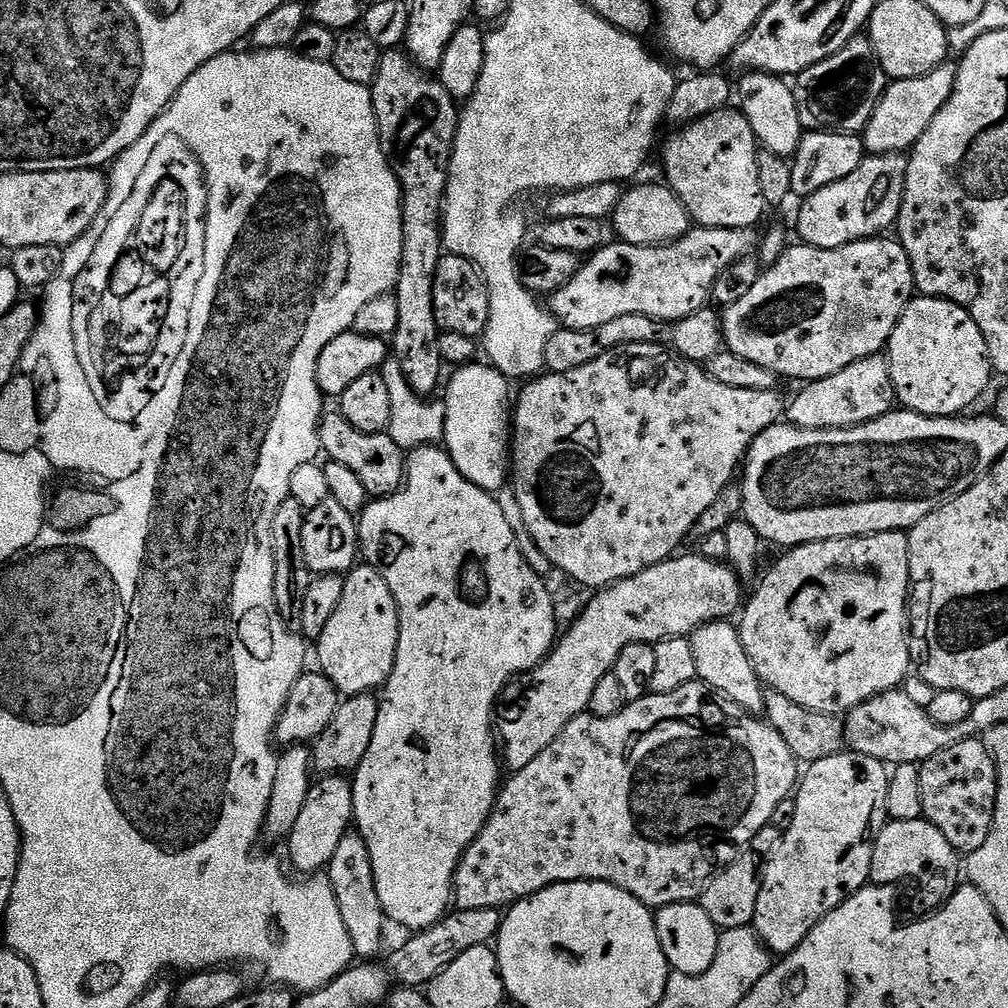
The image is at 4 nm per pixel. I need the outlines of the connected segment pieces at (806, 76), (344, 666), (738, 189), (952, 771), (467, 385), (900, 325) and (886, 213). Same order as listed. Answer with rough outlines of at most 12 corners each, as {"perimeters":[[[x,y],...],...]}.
{"perimeters":[[[867,35],[794,80],[813,132],[863,133],[890,81]],[[367,562],[315,641],[341,697],[388,683],[398,606]],[[729,106],[664,144],[702,228],[756,228],[758,145]],[[919,765],[923,819],[957,853],[994,822],[996,765]],[[468,364],[446,380],[443,447],[493,494],[511,471],[505,373]],[[917,295],[888,339],[897,401],[960,416],[994,379],[952,300]],[[865,155],[803,197],[799,239],[841,248],[900,216],[908,156]]]}

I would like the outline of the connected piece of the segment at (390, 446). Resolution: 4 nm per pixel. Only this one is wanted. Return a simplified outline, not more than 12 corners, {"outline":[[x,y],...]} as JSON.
{"outline":[[328,410],[320,451],[347,466],[369,497],[404,487],[405,449]]}

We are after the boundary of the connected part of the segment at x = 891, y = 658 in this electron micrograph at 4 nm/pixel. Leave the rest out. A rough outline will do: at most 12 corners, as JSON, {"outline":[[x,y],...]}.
{"outline":[[903,531],[800,544],[738,616],[761,684],[847,714],[910,675]]}

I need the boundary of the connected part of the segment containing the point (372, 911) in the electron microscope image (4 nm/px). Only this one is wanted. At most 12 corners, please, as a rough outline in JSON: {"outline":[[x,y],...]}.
{"outline":[[350,830],[326,878],[355,955],[375,961],[386,917],[370,846]]}

